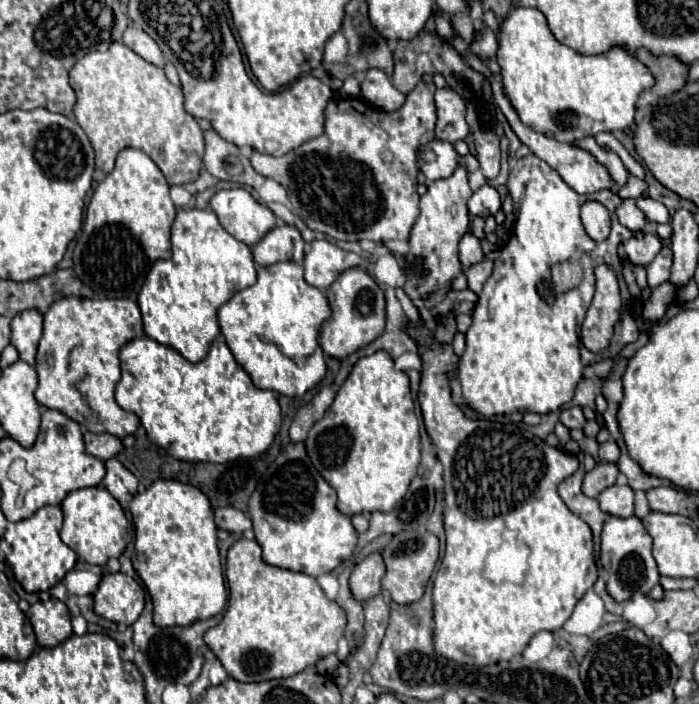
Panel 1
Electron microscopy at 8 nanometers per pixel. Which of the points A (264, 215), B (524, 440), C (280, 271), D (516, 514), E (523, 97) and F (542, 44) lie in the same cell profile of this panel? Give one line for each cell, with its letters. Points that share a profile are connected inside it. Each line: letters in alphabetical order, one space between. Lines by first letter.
A
B D
C
E F

